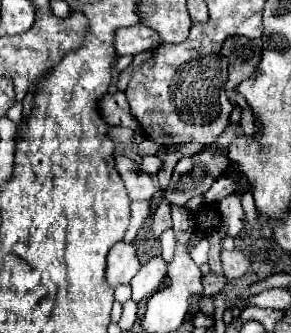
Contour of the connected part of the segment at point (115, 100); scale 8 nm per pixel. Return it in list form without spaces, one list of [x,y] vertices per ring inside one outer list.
[[[124,92],[105,94],[105,98],[101,100],[101,114],[113,126],[123,126],[123,128],[131,128],[131,130],[139,130],[139,126],[141,126],[137,122],[137,118],[131,114],[131,108],[129,108],[129,102],[127,102]]]

